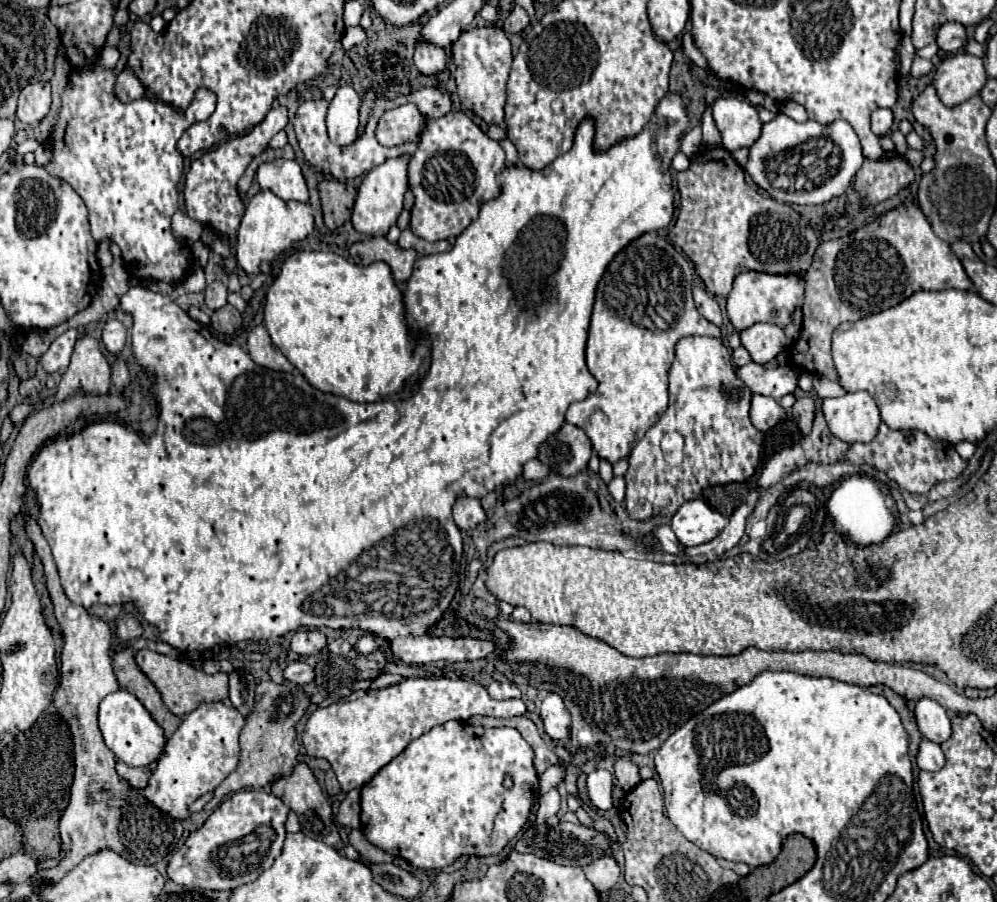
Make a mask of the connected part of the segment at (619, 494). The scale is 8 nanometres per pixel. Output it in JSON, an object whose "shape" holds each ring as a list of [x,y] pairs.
{"shape":[[[612,478],[612,482],[608,484],[608,490],[610,490],[610,494],[612,494],[612,498],[616,502],[622,502],[624,500],[624,492],[626,492],[624,478]]]}

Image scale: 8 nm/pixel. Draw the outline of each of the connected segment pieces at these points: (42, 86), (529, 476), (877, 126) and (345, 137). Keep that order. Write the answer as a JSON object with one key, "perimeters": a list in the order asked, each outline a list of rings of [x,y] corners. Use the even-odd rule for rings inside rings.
{"perimeters":[[[[50,82],[28,84],[18,96],[16,118],[24,124],[38,124],[50,110]]],[[[528,460],[522,470],[522,480],[542,480],[548,474],[548,468],[540,464],[538,460]]],[[[880,108],[872,114],[872,132],[876,136],[886,136],[890,134],[892,130],[892,122],[894,122],[894,116],[892,116],[892,110],[888,108]]],[[[350,84],[340,86],[326,112],[328,136],[334,144],[348,146],[356,140],[358,108],[360,108],[360,96],[354,92],[354,88]]]]}

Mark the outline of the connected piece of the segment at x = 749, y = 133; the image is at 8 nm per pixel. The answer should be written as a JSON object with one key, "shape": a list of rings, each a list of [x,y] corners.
{"shape":[[[718,98],[714,102],[714,120],[722,134],[722,146],[730,152],[740,148],[750,148],[760,136],[762,122],[758,110],[738,98]]]}

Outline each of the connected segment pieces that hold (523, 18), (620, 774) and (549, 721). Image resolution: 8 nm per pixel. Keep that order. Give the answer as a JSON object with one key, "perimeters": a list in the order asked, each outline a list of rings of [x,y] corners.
{"perimeters":[[[[514,6],[514,10],[510,12],[510,16],[504,20],[502,28],[506,32],[520,32],[520,30],[524,30],[528,26],[528,22],[530,22],[530,18],[528,18],[526,10],[520,8],[520,6]]],[[[620,758],[620,760],[616,762],[616,766],[614,766],[614,774],[616,774],[616,778],[618,778],[622,790],[626,790],[626,792],[630,792],[630,790],[640,782],[638,768],[636,768],[632,762],[624,760],[624,758]]],[[[548,694],[540,706],[544,730],[552,740],[564,740],[570,734],[570,712],[564,706],[564,700],[556,694]]]]}

